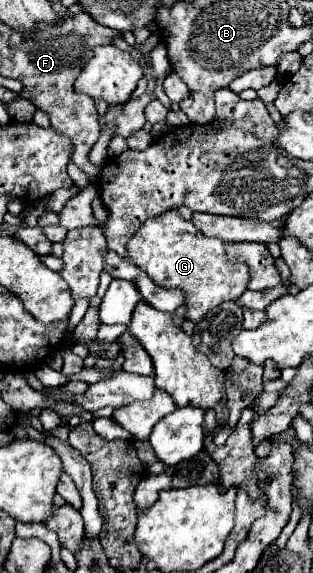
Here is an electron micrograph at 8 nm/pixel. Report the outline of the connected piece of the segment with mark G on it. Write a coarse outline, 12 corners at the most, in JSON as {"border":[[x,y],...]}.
{"border":[[174,209],[148,219],[124,259],[180,289],[186,319],[240,297],[246,265]]}

